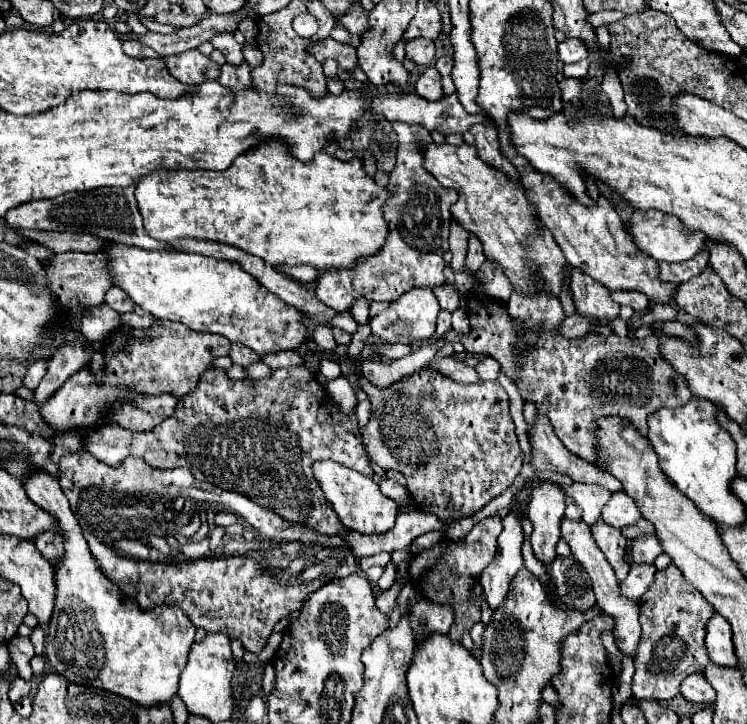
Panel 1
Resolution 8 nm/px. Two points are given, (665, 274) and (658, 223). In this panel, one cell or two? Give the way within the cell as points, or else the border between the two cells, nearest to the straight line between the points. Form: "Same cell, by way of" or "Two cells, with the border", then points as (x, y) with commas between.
Two cells, with the border (659, 263), (678, 263), (685, 262), (690, 258), (695, 258), (696, 254), (699, 254), (699, 251), (703, 249), (703, 247), (706, 244)

